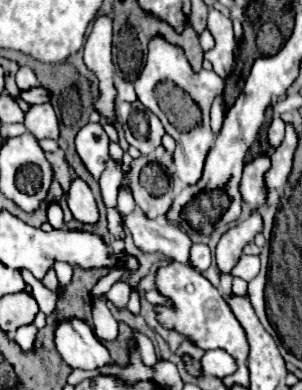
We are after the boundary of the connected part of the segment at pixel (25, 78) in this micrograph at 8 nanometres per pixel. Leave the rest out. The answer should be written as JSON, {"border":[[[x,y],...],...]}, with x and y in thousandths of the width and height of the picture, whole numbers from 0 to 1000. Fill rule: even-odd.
{"border":[[[73,169],[73,174],[60,179],[53,210],[60,210],[60,226],[66,226],[66,231],[99,231],[99,226],[119,226],[119,221],[126,221],[119,190],[113,190],[99,174],[86,174],[86,169]]]}

